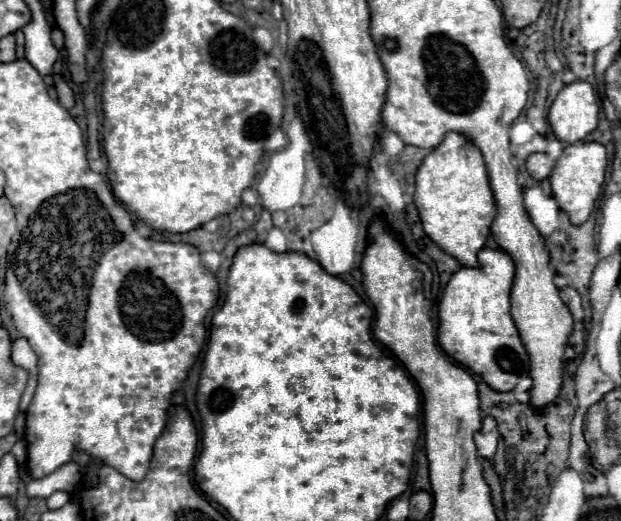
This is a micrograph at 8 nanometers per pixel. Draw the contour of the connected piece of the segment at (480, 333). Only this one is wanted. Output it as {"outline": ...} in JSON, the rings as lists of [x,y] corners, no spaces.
{"outline":[[[482,249],[478,253],[478,267],[460,267],[448,281],[442,301],[438,305],[438,344],[454,361],[480,375],[496,391],[512,391],[520,377],[528,375],[528,353],[520,341],[518,329],[510,315],[510,287],[514,279],[514,261],[500,249]]]}

